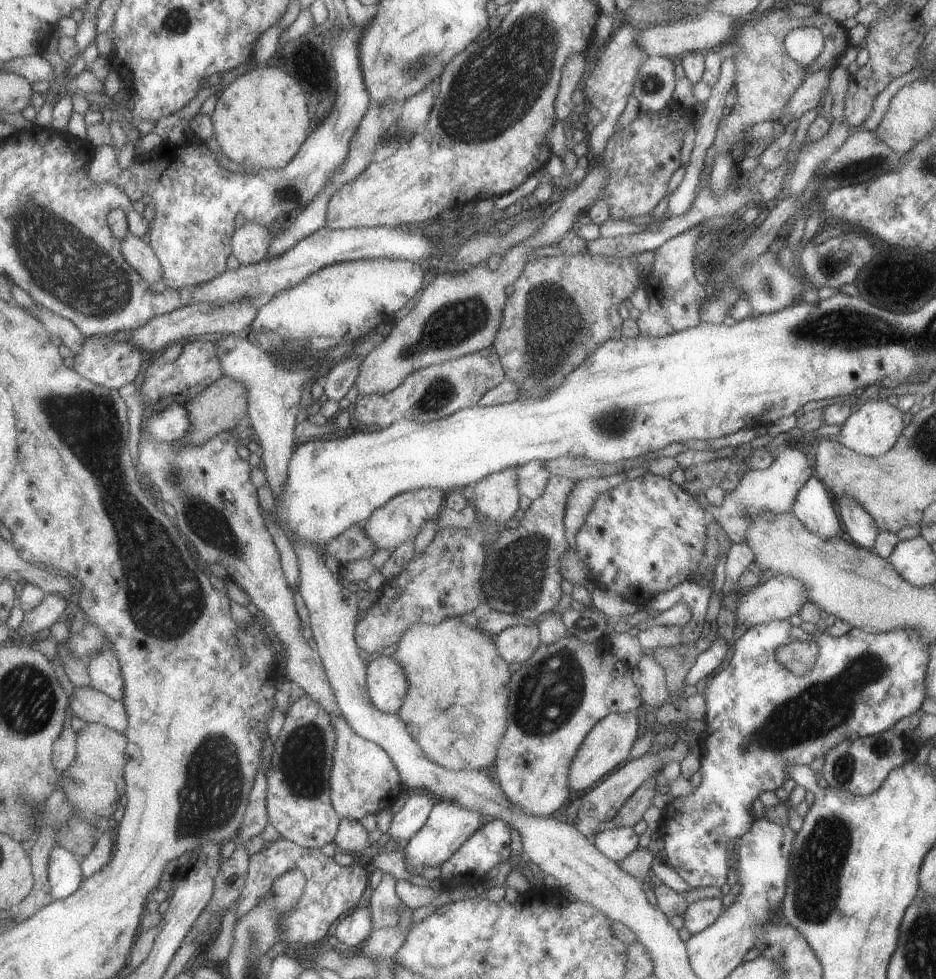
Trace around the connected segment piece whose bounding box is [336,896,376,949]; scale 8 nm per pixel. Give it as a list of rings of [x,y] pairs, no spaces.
[[[368,896],[360,908],[356,908],[339,924],[336,935],[341,943],[357,949],[360,944],[370,940],[375,930],[374,912]]]

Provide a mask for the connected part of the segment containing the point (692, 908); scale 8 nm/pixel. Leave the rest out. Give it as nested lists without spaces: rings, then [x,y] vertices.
[[[721,898],[703,899],[688,905],[684,912],[684,927],[692,935],[698,935],[709,928],[722,915],[724,910]]]

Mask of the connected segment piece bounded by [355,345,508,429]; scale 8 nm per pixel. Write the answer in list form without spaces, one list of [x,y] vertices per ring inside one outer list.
[[[493,345],[469,356],[422,368],[410,374],[400,388],[388,394],[360,396],[356,402],[355,418],[361,424],[380,426],[382,429],[389,428],[403,419],[422,423],[438,421],[453,416],[464,408],[480,405],[484,396],[487,396],[492,388],[498,388],[507,377],[503,358]]]

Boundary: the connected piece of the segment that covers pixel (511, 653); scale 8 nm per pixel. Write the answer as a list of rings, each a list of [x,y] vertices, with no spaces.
[[[517,625],[508,628],[498,635],[496,645],[503,658],[508,663],[520,663],[522,666],[526,660],[531,660],[536,655],[538,648],[543,644],[542,632],[538,625]]]

